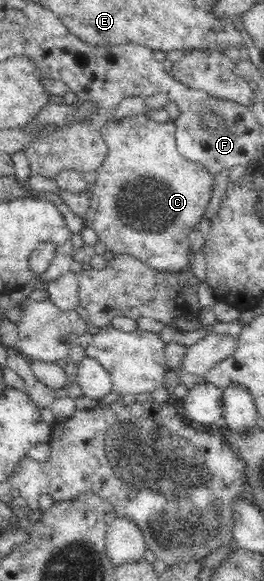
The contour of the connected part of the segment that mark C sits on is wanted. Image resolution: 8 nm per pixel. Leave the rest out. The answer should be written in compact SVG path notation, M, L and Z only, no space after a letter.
M145 113L99 126L107 145L107 155L97 169L97 179L90 186L91 204L86 213L85 227L91 228L104 243L106 250L127 254L141 260L148 268L182 274L187 269L190 233L204 217L214 175L203 165L184 159L175 146L175 122L152 121Z

